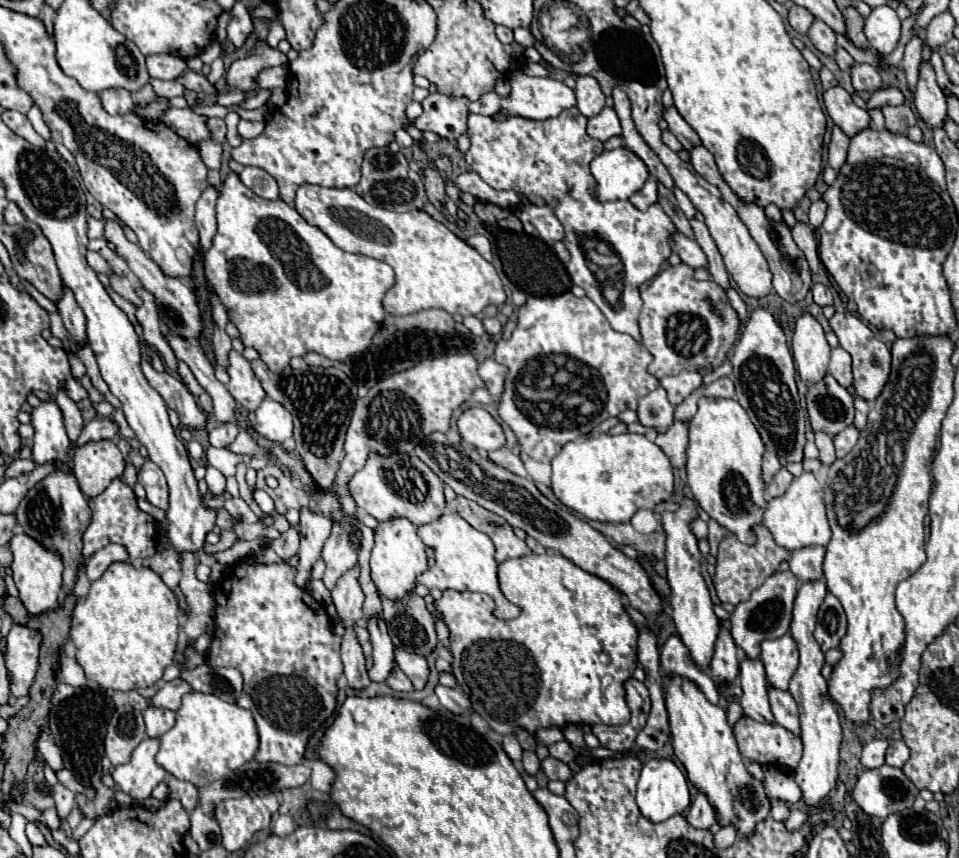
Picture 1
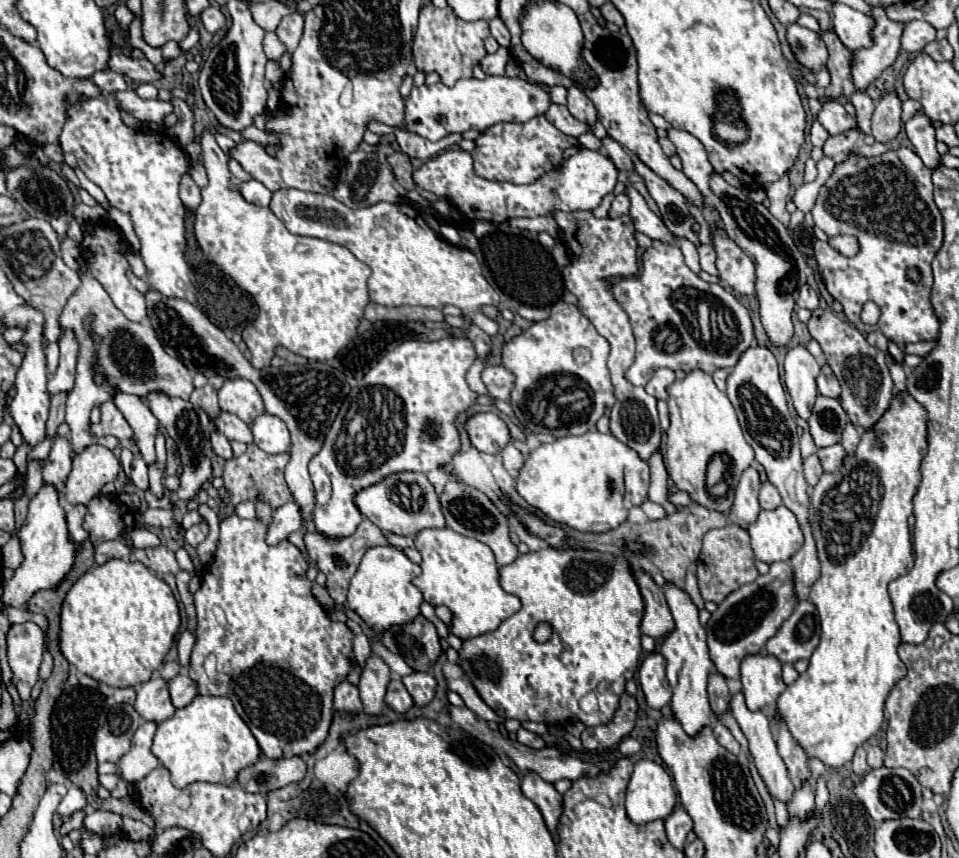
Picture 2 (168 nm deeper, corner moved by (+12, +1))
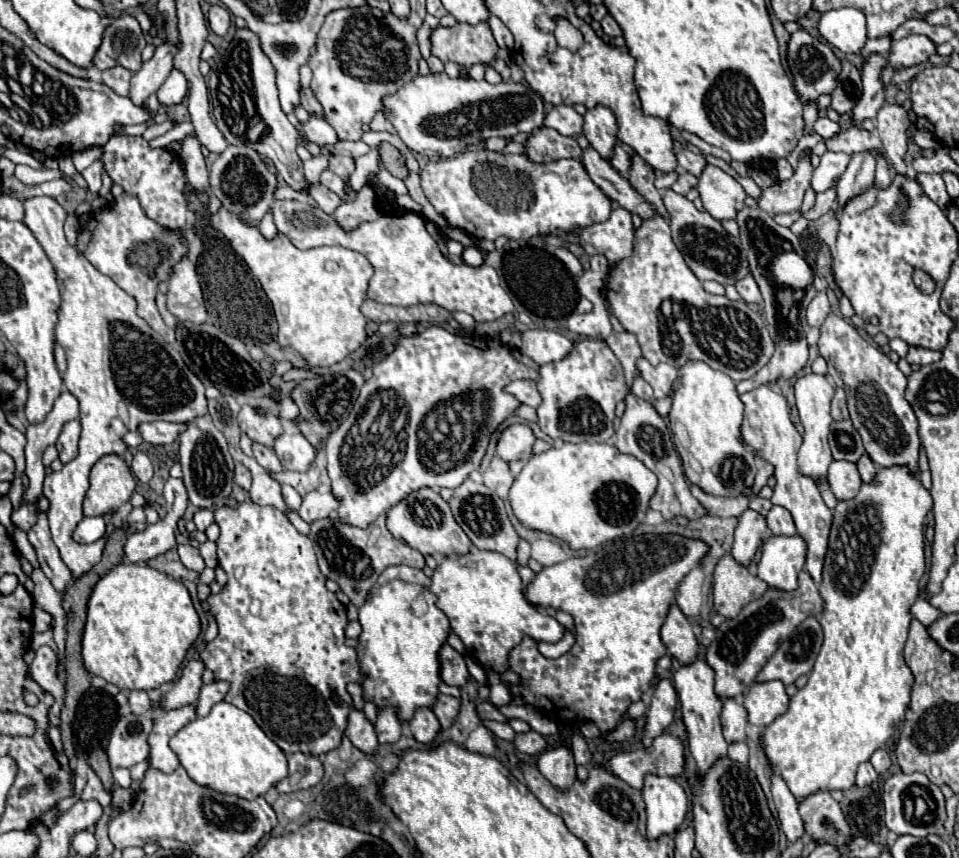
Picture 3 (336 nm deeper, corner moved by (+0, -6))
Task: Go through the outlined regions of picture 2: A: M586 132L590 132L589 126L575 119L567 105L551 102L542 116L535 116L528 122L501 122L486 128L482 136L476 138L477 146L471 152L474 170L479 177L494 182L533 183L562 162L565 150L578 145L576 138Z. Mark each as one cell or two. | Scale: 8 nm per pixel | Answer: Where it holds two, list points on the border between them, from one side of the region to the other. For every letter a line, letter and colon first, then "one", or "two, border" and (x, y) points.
A: two, border (542, 114), (561, 131), (575, 139)

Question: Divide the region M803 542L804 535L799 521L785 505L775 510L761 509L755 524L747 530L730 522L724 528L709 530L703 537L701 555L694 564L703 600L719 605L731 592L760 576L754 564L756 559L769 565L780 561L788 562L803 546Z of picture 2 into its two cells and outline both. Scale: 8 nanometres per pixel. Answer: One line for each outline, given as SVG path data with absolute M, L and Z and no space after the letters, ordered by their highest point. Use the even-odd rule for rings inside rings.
M785 505L775 510L761 509L747 532L754 558L769 565L790 561L804 542L799 521Z
M730 522L724 528L709 530L703 537L701 555L694 564L703 600L719 605L731 592L757 579L760 574L755 568L755 560L747 530Z

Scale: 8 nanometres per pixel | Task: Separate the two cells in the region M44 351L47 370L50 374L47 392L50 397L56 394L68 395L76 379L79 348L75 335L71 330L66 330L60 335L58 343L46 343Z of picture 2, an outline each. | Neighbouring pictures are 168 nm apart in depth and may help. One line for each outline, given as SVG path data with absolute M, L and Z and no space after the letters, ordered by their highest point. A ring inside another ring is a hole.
M71 330L60 335L58 341L60 349L60 357L58 362L57 371L50 375L47 384L47 392L50 397L56 394L68 395L75 384L76 379L76 364L79 348L75 335Z
M46 343L45 345L45 357L46 357L46 366L48 373L52 375L57 371L59 357L60 357L60 349L58 343Z

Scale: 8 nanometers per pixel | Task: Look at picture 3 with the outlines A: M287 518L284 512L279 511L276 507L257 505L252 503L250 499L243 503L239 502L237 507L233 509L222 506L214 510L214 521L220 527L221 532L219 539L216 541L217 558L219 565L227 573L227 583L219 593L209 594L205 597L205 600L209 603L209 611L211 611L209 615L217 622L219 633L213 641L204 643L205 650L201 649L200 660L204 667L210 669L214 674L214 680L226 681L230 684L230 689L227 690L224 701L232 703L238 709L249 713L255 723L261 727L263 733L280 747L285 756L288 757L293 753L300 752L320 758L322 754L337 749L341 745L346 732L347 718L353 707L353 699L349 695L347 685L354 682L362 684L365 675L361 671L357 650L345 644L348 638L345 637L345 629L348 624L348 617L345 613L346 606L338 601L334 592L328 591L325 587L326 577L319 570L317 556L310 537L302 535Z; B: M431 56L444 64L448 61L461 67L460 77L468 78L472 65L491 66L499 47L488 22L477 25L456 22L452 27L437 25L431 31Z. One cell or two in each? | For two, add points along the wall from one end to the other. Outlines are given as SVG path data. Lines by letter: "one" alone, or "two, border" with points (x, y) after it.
A: one
B: one

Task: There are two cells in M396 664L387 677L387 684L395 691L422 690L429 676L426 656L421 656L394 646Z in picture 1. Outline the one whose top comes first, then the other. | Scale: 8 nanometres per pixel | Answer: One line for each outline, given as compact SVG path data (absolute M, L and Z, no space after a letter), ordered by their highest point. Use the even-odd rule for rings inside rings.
M394 646L394 657L397 666L407 675L414 690L422 690L430 674L426 656L410 653L410 651L404 650L401 647Z
M395 664L394 670L391 670L391 674L388 675L386 682L395 691L410 692L414 690L411 681L397 664Z

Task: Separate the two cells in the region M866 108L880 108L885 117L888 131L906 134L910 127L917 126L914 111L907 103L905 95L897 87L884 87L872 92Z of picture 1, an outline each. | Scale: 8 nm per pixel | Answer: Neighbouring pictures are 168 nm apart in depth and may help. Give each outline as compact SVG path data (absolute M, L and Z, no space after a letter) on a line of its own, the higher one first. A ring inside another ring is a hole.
M884 87L872 92L866 102L866 108L880 108L881 106L898 106L907 103L905 95L897 87Z
M908 103L898 106L881 106L885 117L885 127L888 131L906 134L910 127L917 126L917 119L914 111Z

